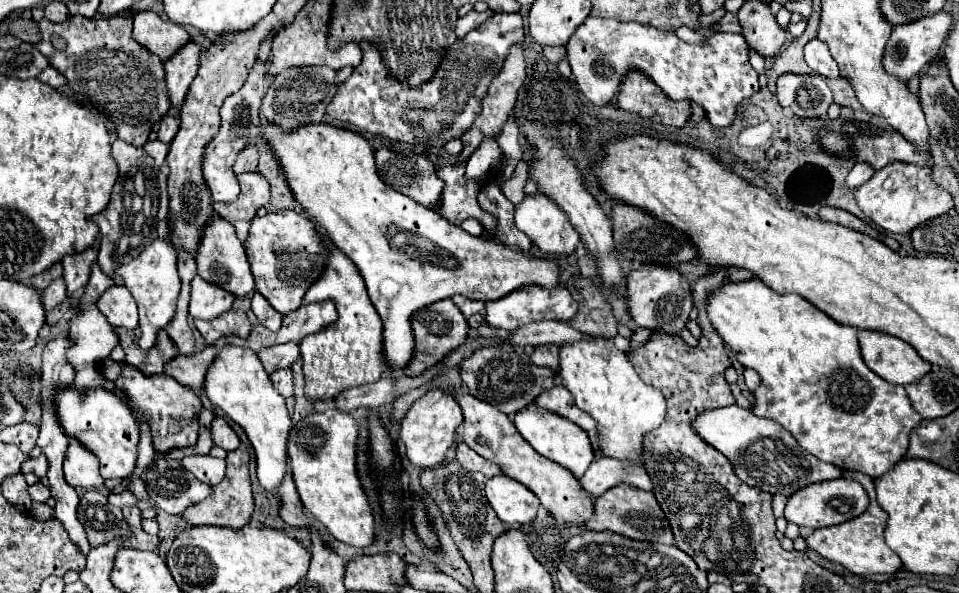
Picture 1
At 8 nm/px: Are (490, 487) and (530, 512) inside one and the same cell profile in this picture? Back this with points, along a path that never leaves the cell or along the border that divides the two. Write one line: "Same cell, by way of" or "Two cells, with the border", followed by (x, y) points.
Same cell, by way of (510, 500)

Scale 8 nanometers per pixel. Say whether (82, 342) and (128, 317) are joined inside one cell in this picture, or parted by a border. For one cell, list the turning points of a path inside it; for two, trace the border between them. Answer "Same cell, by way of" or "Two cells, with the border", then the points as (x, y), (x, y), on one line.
Two cells, with the border (115, 329), (102, 315), (97, 302), (105, 293), (105, 290), (108, 290), (111, 286), (116, 286), (118, 283)

